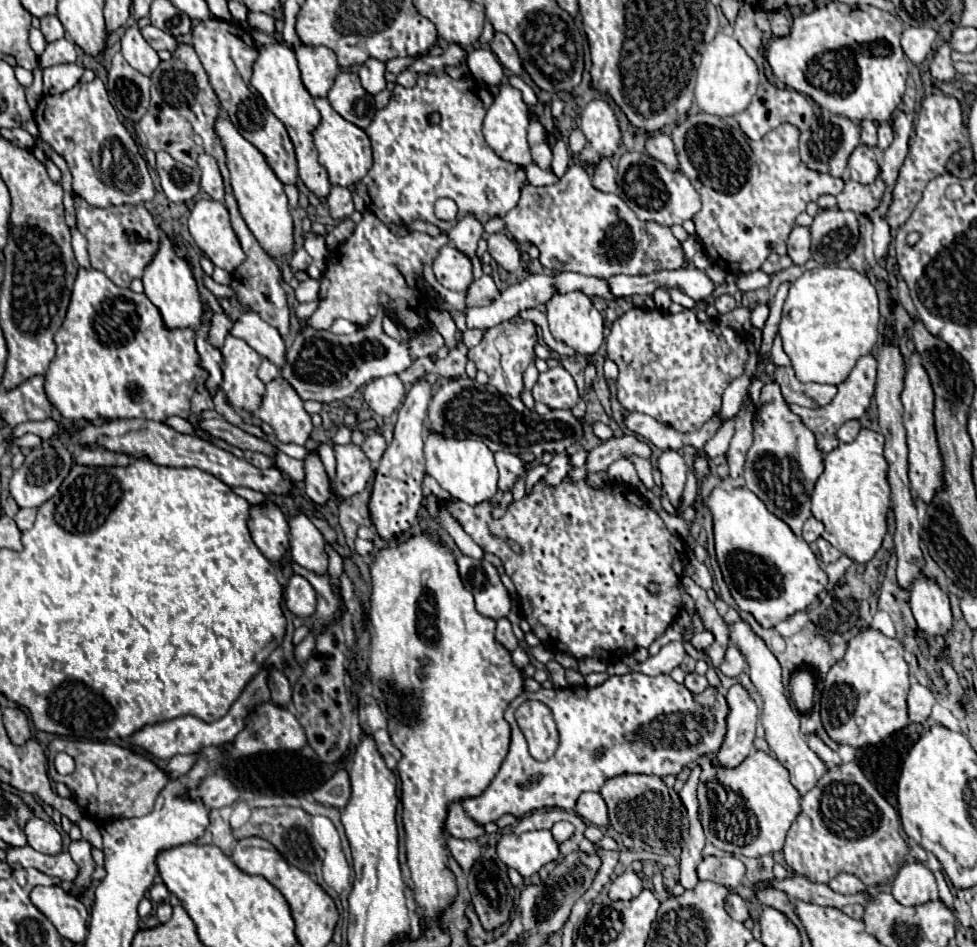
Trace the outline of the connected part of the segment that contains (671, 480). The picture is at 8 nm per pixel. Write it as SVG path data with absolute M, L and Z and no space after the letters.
M664 450L656 460L656 468L662 474L662 490L668 494L672 504L678 504L688 472L684 458L674 450Z

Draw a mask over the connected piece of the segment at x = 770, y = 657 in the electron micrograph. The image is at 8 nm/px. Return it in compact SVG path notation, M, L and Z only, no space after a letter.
M738 622L730 626L730 638L740 646L740 650L746 654L748 658L748 666L750 666L750 678L764 702L762 706L762 724L766 730L766 740L772 748L772 752L776 754L778 762L786 766L786 770L790 772L790 782L798 788L800 794L806 794L808 790L814 788L814 784L828 772L826 764L822 762L820 756L816 756L808 746L806 746L806 736L800 732L800 722L796 712L790 708L784 690L782 690L782 678L780 678L780 664L774 658L774 654L766 648L766 644L762 642L762 638L758 638L750 626L746 622Z

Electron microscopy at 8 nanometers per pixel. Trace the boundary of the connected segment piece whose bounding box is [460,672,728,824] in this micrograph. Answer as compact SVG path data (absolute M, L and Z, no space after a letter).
M632 672L624 676L610 676L602 686L596 686L596 688L588 688L588 686L572 688L570 686L564 690L542 688L540 692L534 692L534 694L524 692L516 700L512 700L510 706L506 708L506 720L514 720L514 712L526 700L540 700L552 710L552 714L556 714L556 728L560 732L560 744L550 760L538 762L530 756L524 734L518 730L518 726L512 726L510 752L504 758L496 778L490 782L490 786L480 796L460 800L464 812L478 824L496 822L504 814L512 814L520 818L536 808L548 808L548 806L572 810L582 792L598 792L608 778L618 776L618 774L628 774L628 772L656 774L660 778L668 774L676 776L686 764L694 762L700 754L706 754L708 750L716 752L726 734L728 704L722 692L706 688L706 692L702 694L692 694L686 686L674 682L668 674L646 676L646 674Z

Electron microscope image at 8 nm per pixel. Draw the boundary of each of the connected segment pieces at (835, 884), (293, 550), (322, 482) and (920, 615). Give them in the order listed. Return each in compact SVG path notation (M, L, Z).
M846 872L838 874L836 878L832 878L832 880L828 882L828 886L830 886L834 892L838 892L838 894L856 894L856 892L866 890L866 886L864 886L862 880L858 880L854 874L846 874Z
M294 514L288 522L290 528L290 554L292 558L316 572L316 574L326 574L328 568L328 556L324 552L324 538L320 530L304 516L304 514Z
M308 450L306 458L302 462L304 462L304 470L306 470L304 484L306 484L308 498L316 504L324 504L330 496L330 490L328 490L328 474L324 470L324 464L322 464L318 452Z
M916 578L910 590L910 608L918 628L926 634L946 636L952 628L952 612L948 594L934 580Z

